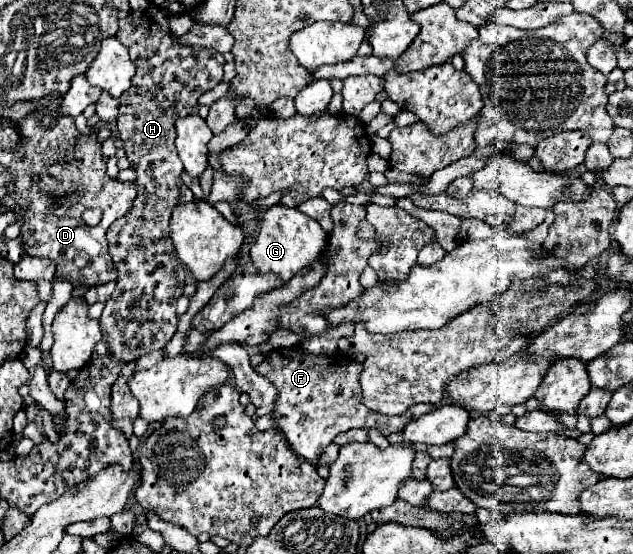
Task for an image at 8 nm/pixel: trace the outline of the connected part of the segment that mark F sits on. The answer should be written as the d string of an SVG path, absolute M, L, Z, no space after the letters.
M294 346L278 350L274 348L254 370L278 388L280 398L278 408L274 410L274 418L286 440L290 442L290 448L308 462L316 462L322 456L324 448L346 430L376 428L382 436L390 436L392 432L396 432L396 416L392 418L370 412L362 404L362 392L358 384L362 364L352 360L348 354L316 356Z

